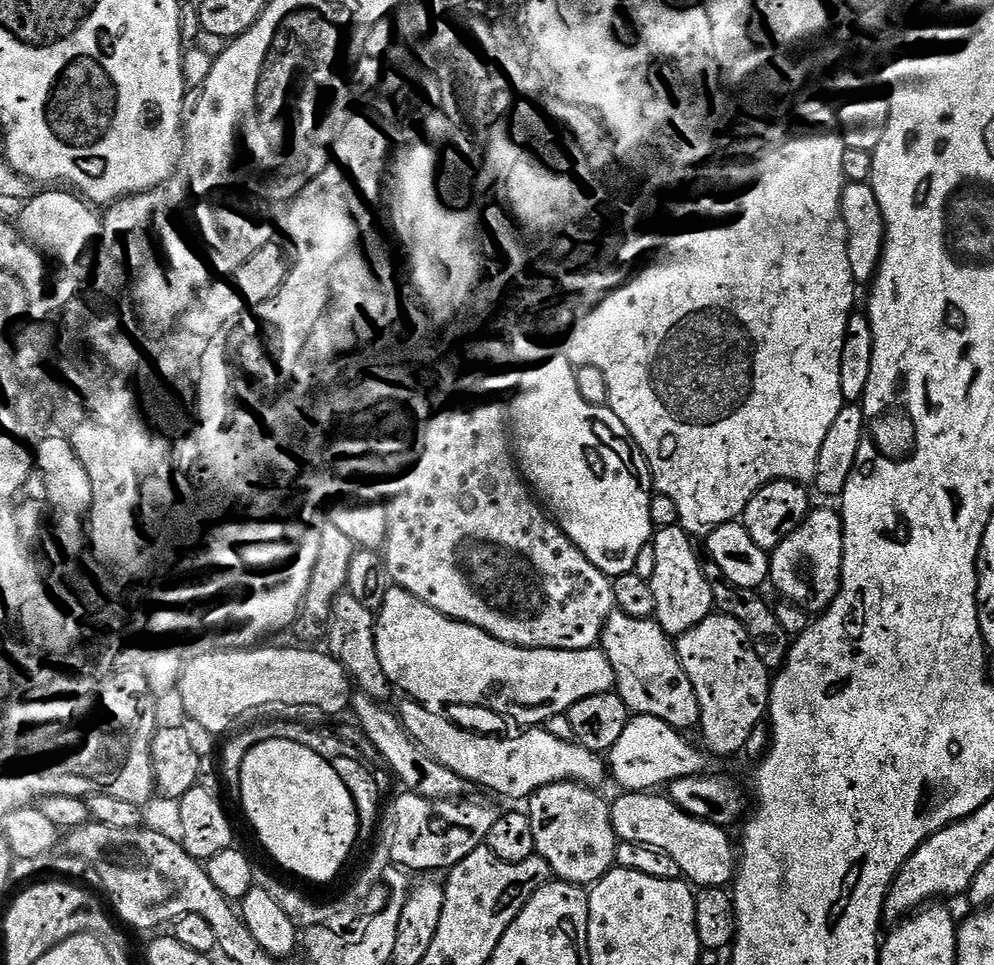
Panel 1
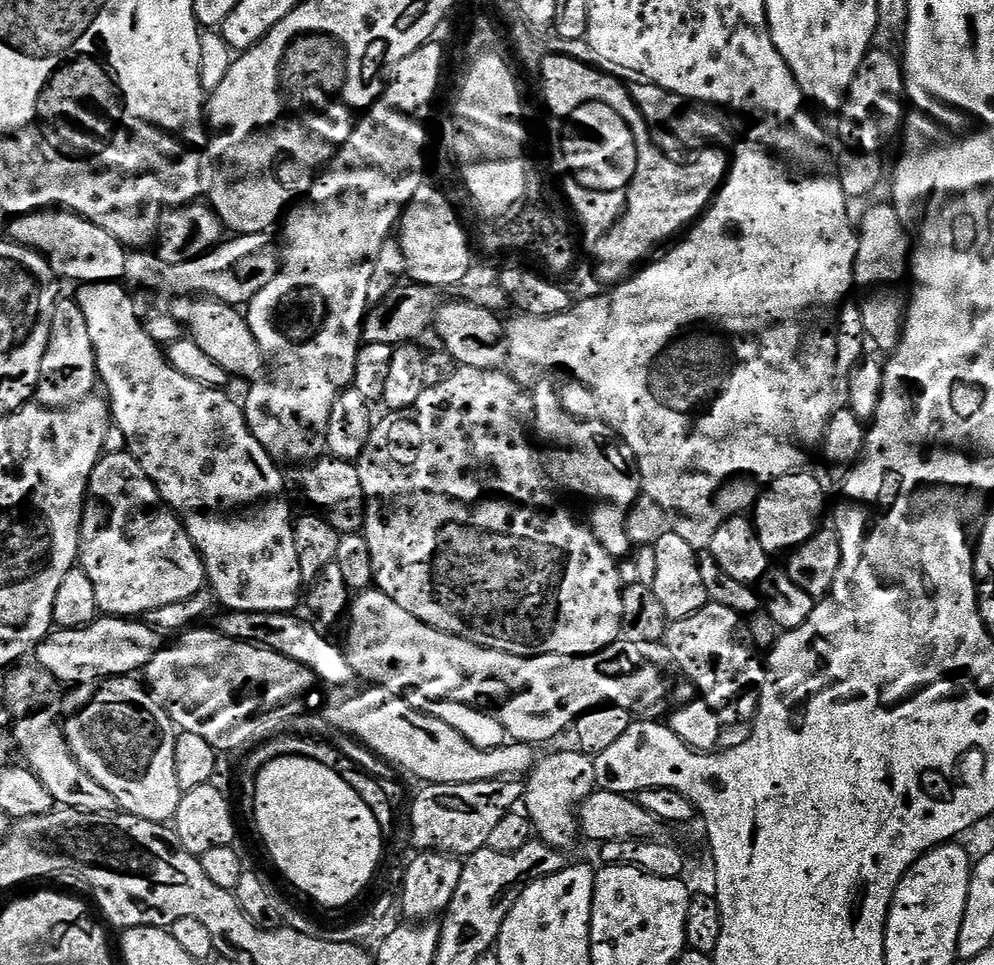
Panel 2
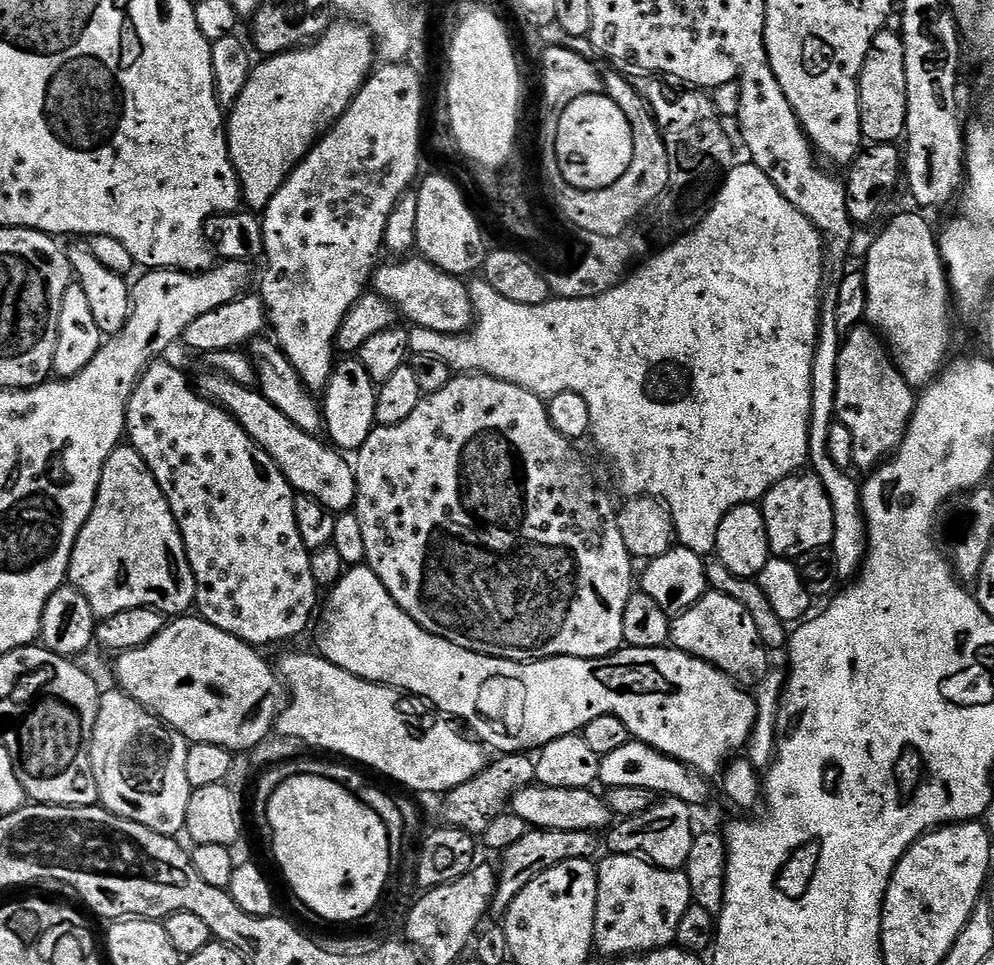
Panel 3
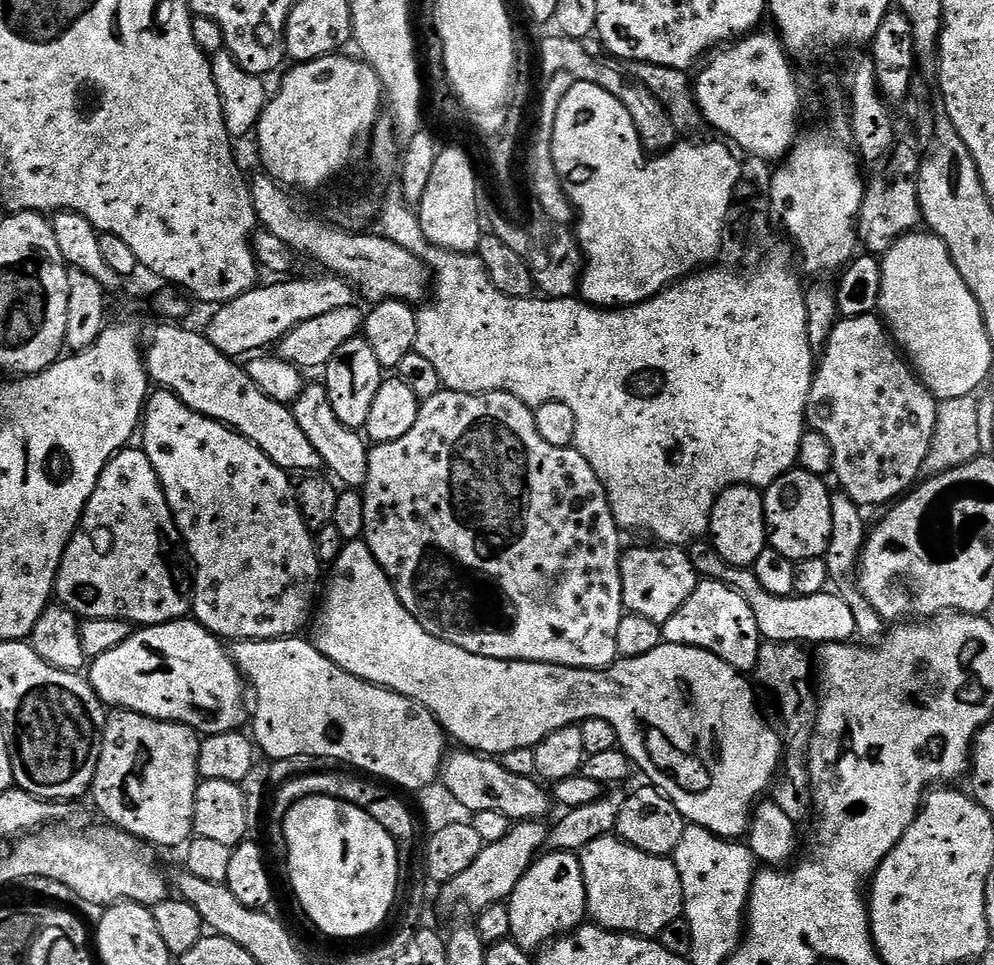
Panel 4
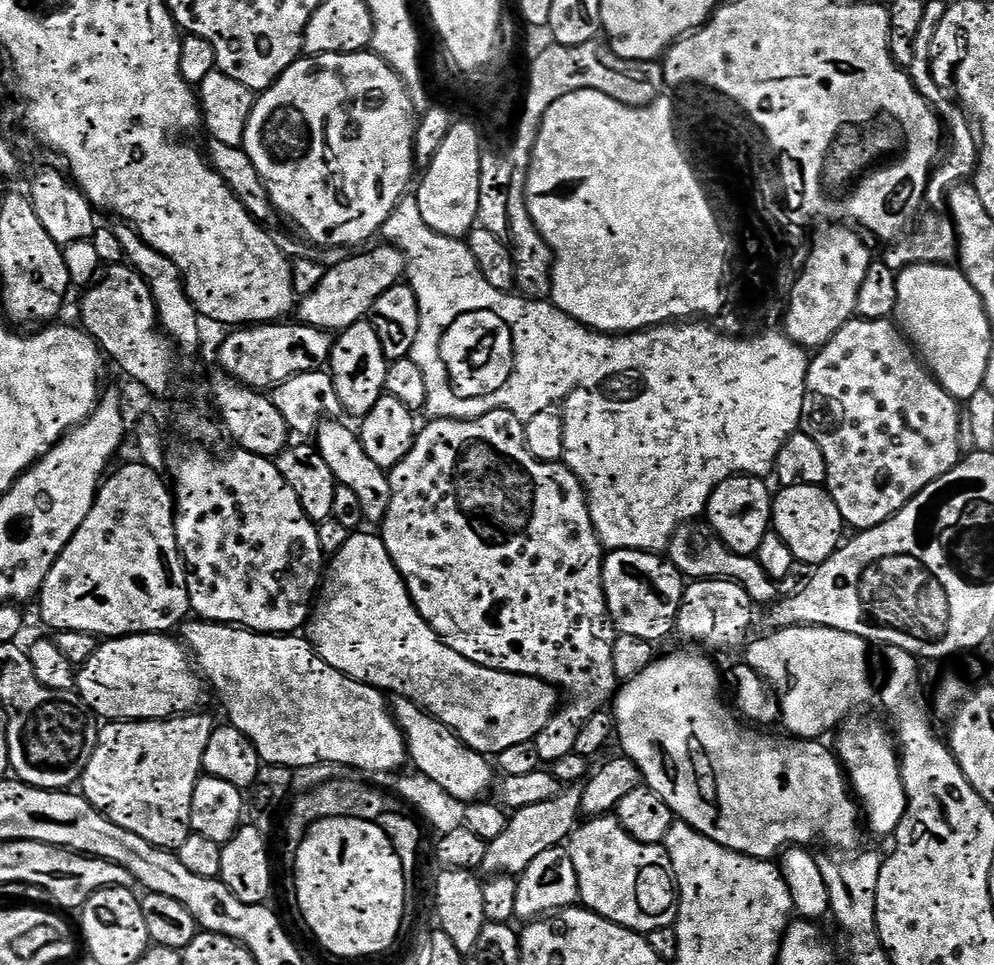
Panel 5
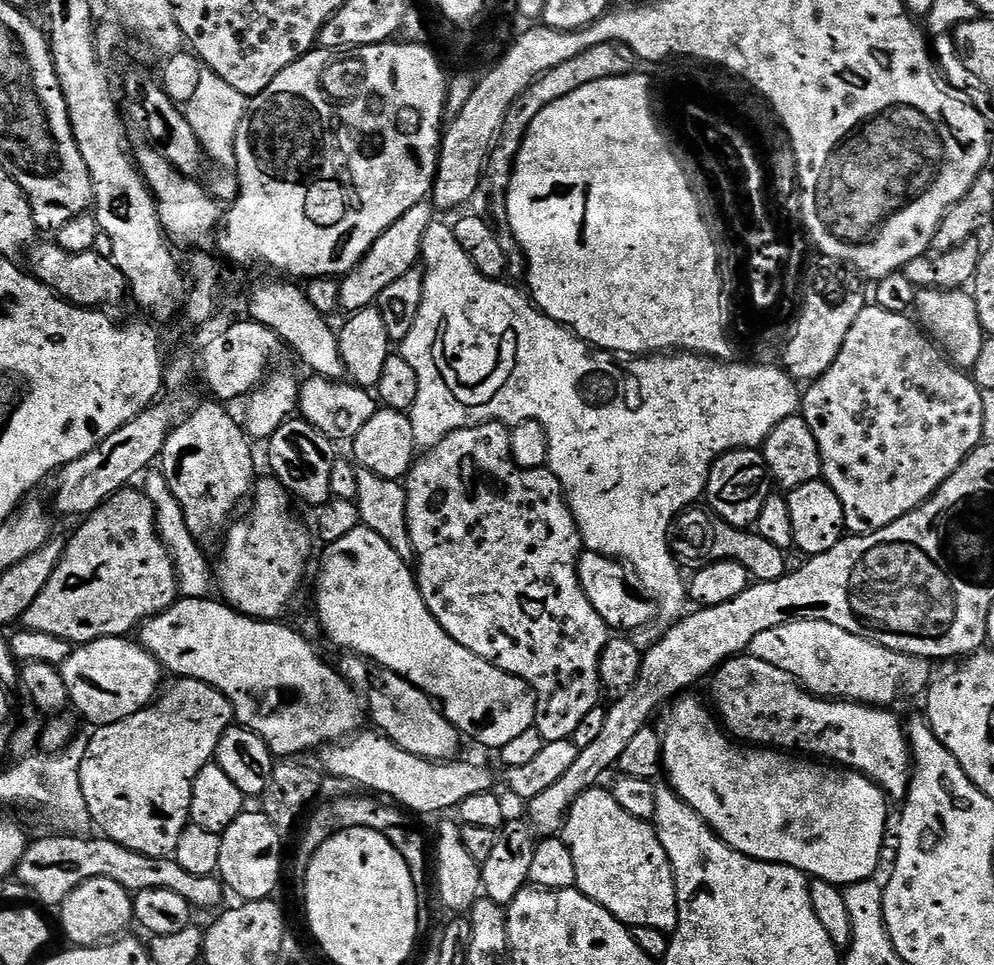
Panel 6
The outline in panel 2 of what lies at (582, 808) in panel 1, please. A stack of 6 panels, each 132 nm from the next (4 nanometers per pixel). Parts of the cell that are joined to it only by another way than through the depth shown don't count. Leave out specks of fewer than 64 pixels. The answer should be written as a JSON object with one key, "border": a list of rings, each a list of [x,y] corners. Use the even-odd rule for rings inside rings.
{"border":[[[552,752],[535,761],[531,772],[527,773],[524,784],[523,811],[529,820],[535,835],[546,841],[550,846],[561,850],[575,842],[581,835],[578,809],[580,803],[597,791],[594,759],[584,752]]]}

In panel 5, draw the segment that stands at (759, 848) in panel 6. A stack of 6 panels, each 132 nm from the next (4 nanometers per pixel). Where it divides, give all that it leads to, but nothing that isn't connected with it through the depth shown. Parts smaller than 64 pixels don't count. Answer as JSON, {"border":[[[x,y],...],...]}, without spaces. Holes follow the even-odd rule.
{"border":[[[672,652],[669,656],[653,659],[642,674],[638,674],[632,680],[625,680],[619,685],[614,696],[614,732],[618,737],[618,744],[622,747],[623,755],[633,760],[640,767],[640,775],[647,787],[660,795],[662,802],[670,806],[673,817],[679,818],[683,823],[689,824],[695,832],[701,832],[706,838],[718,842],[724,848],[732,852],[740,852],[744,856],[752,856],[755,860],[771,861],[779,857],[783,849],[789,846],[812,846],[815,840],[824,840],[825,845],[833,848],[856,850],[861,847],[860,828],[862,832],[862,809],[848,783],[840,757],[831,747],[828,748],[820,740],[801,740],[799,738],[787,738],[779,740],[776,736],[767,736],[767,731],[756,726],[749,726],[742,722],[741,717],[724,701],[720,693],[720,672],[716,664],[708,656],[700,652]]]}

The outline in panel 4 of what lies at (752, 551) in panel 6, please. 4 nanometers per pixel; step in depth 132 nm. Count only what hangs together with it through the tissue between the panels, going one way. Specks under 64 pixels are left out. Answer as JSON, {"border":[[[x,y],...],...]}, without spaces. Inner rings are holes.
{"border":[[[693,543],[690,555],[697,574],[709,580],[722,582],[738,594],[742,594],[742,598],[746,598],[746,606],[754,610],[754,622],[758,622],[761,637],[769,644],[846,644],[856,636],[854,613],[850,611],[850,606],[846,606],[843,595],[836,593],[835,596],[831,590],[825,590],[809,596],[793,594],[779,597],[766,590],[762,582],[758,582],[752,568],[739,568],[726,562],[726,558],[722,558],[722,554],[718,554],[711,543]]]}

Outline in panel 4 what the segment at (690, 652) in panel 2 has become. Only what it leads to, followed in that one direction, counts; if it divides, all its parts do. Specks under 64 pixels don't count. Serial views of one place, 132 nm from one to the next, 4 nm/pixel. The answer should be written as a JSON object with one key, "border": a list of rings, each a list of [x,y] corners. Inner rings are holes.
{"border":[[[707,578],[697,583],[690,598],[686,598],[686,602],[682,602],[676,613],[662,625],[662,640],[666,644],[706,650],[745,674],[755,669],[762,643],[758,622],[754,622],[754,610],[746,606],[746,598],[730,586]]]}

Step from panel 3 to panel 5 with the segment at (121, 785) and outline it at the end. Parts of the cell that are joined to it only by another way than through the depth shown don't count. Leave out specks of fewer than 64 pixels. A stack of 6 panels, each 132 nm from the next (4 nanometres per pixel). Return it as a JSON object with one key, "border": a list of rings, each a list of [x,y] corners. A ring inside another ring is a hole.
{"border":[[[181,714],[166,720],[105,723],[99,729],[96,748],[78,781],[82,794],[103,816],[110,818],[110,822],[122,826],[122,830],[130,830],[130,834],[138,834],[138,838],[146,838],[146,842],[159,848],[179,850],[182,842],[193,835],[190,822],[192,795],[202,775],[206,742],[210,742],[214,727],[210,717],[196,715],[200,714]]]}

